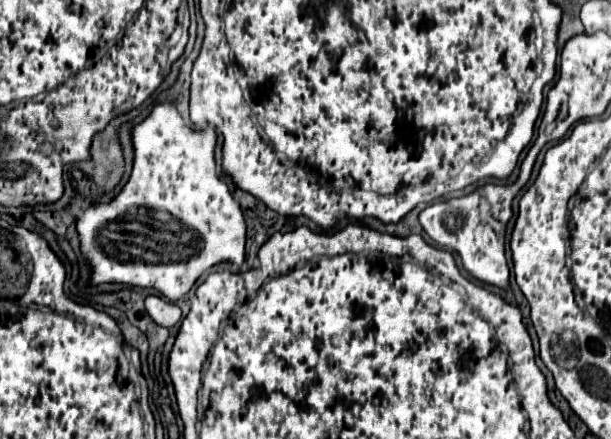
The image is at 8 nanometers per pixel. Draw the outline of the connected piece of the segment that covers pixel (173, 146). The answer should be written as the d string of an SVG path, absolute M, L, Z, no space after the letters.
M156 102L152 112L132 128L132 172L124 188L110 202L92 200L88 178L78 168L70 170L76 190L80 190L80 194L84 194L88 200L84 212L76 216L76 232L80 252L90 266L90 286L124 284L132 288L152 288L170 302L176 302L212 266L220 262L240 266L244 262L244 214L236 198L232 198L228 186L216 174L214 148L216 132L212 128L190 128L184 124L172 102Z

